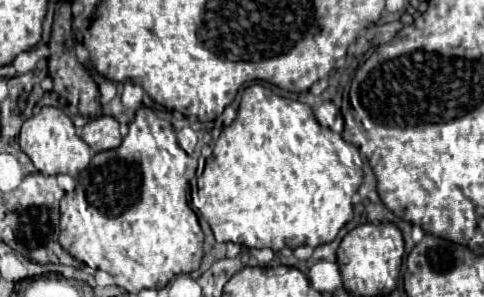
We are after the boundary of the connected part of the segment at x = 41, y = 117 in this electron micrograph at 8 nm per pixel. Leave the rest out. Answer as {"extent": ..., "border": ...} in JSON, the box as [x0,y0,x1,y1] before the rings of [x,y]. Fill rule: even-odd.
{"extent":[20,107,90,177],"border":[[[42,107],[36,115],[24,121],[20,131],[20,147],[44,175],[66,173],[78,177],[78,173],[90,163],[90,147],[76,133],[70,117],[56,107]]]}

